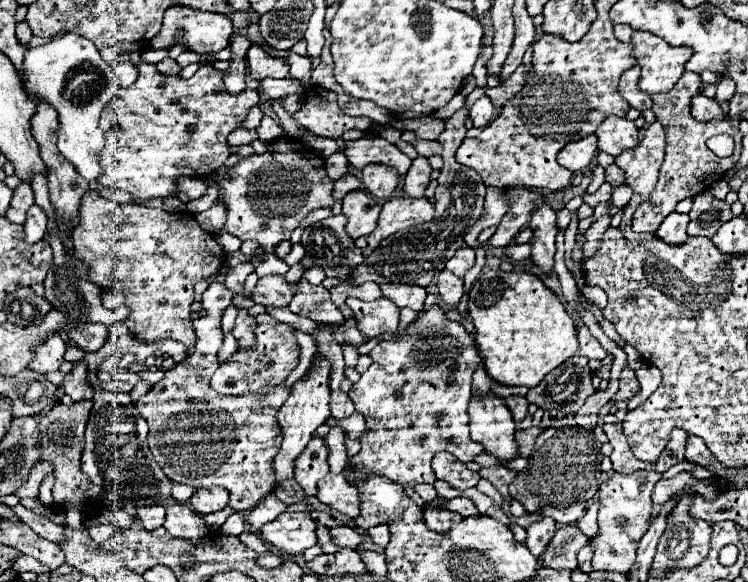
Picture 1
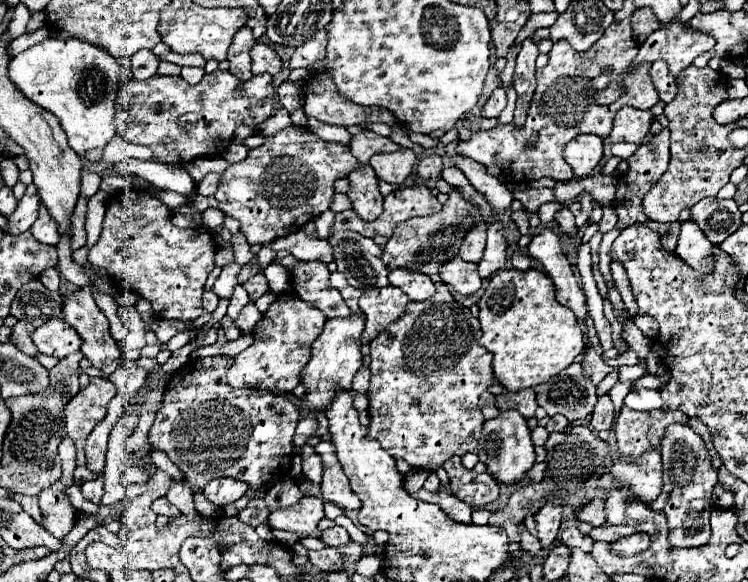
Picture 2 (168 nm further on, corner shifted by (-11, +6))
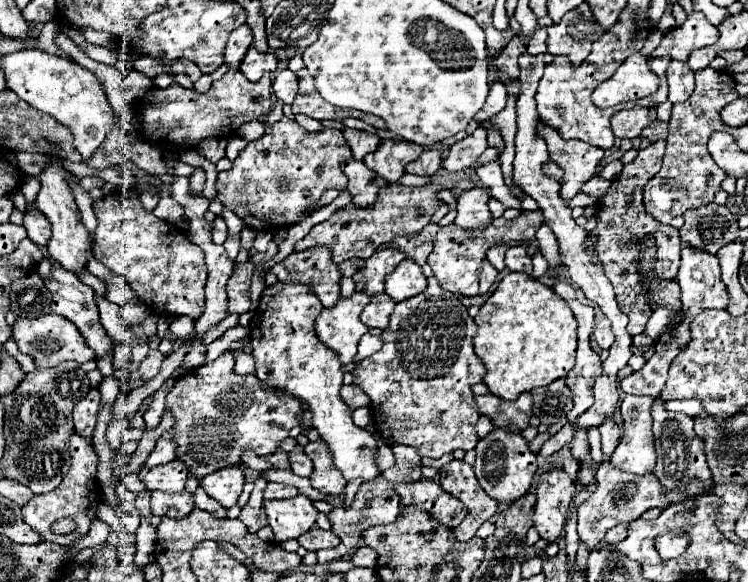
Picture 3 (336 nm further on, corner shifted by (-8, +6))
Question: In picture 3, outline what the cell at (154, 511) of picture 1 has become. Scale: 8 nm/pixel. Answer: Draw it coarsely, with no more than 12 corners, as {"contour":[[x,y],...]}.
{"contour":[[152,492],[152,514],[186,518],[194,510],[190,492]]}

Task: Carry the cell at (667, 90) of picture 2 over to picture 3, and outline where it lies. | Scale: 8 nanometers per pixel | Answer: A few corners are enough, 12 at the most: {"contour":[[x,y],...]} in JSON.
{"contour":[[672,60],[666,72],[670,102],[694,92],[694,70]]}

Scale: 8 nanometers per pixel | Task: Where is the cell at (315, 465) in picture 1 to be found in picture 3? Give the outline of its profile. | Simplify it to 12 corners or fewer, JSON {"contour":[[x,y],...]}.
{"contour":[[302,446],[290,454],[290,470],[296,476],[312,474],[312,460]]}

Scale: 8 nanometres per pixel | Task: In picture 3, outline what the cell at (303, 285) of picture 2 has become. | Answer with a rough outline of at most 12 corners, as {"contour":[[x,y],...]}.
{"contour":[[328,246],[292,252],[270,272],[310,284],[324,308],[340,298],[342,272]]}

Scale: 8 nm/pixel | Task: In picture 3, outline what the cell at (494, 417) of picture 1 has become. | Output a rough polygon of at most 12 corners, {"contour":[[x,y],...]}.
{"contour":[[520,434],[478,442],[474,472],[496,502],[530,490],[536,454]]}

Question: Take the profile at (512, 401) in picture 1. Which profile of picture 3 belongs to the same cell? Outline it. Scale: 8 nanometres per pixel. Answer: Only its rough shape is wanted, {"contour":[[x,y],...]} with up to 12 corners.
{"contour":[[476,396],[478,412],[494,428],[522,432],[532,416],[532,396],[514,402]]}

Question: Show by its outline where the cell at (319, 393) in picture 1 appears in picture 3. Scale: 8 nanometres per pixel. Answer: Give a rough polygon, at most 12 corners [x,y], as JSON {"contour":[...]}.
{"contour":[[356,292],[324,308],[316,318],[318,338],[354,360],[368,332],[360,320],[368,294]]}

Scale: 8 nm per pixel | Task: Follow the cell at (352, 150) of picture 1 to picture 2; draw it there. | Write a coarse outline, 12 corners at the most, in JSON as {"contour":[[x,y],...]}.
{"contour":[[371,130],[351,138],[351,154],[369,164],[375,154],[403,150]]}

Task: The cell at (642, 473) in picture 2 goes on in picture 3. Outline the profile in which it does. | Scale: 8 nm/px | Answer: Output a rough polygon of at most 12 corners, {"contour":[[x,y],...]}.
{"contour":[[624,396],[624,436],[610,456],[626,472],[654,470],[652,396]]}

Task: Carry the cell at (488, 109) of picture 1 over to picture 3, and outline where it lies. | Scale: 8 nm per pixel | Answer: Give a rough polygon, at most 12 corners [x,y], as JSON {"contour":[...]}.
{"contour":[[494,82],[476,120],[492,118],[506,106],[506,88]]}

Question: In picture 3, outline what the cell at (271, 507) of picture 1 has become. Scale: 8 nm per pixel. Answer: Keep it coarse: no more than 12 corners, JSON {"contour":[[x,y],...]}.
{"contour":[[268,482],[264,490],[266,500],[294,498],[294,486]]}

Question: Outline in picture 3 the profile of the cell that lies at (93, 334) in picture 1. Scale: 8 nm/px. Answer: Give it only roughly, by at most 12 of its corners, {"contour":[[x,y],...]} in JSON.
{"contour":[[54,264],[44,280],[54,314],[80,330],[98,358],[112,340],[100,324],[94,290]]}

